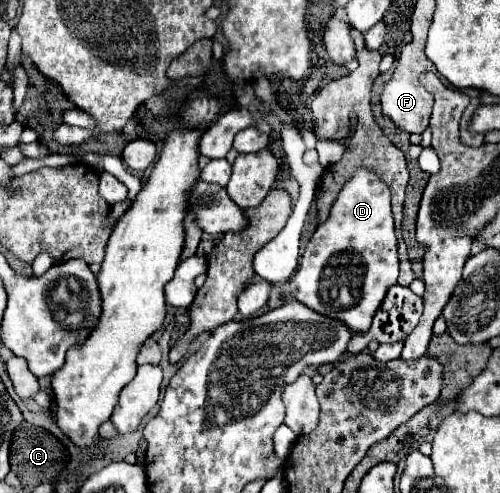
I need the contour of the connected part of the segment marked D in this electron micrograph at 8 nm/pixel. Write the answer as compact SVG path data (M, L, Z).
M358 168L332 204L328 220L312 234L298 270L290 278L290 292L314 312L340 320L354 332L368 332L378 306L396 280L398 252L390 190L374 172Z

